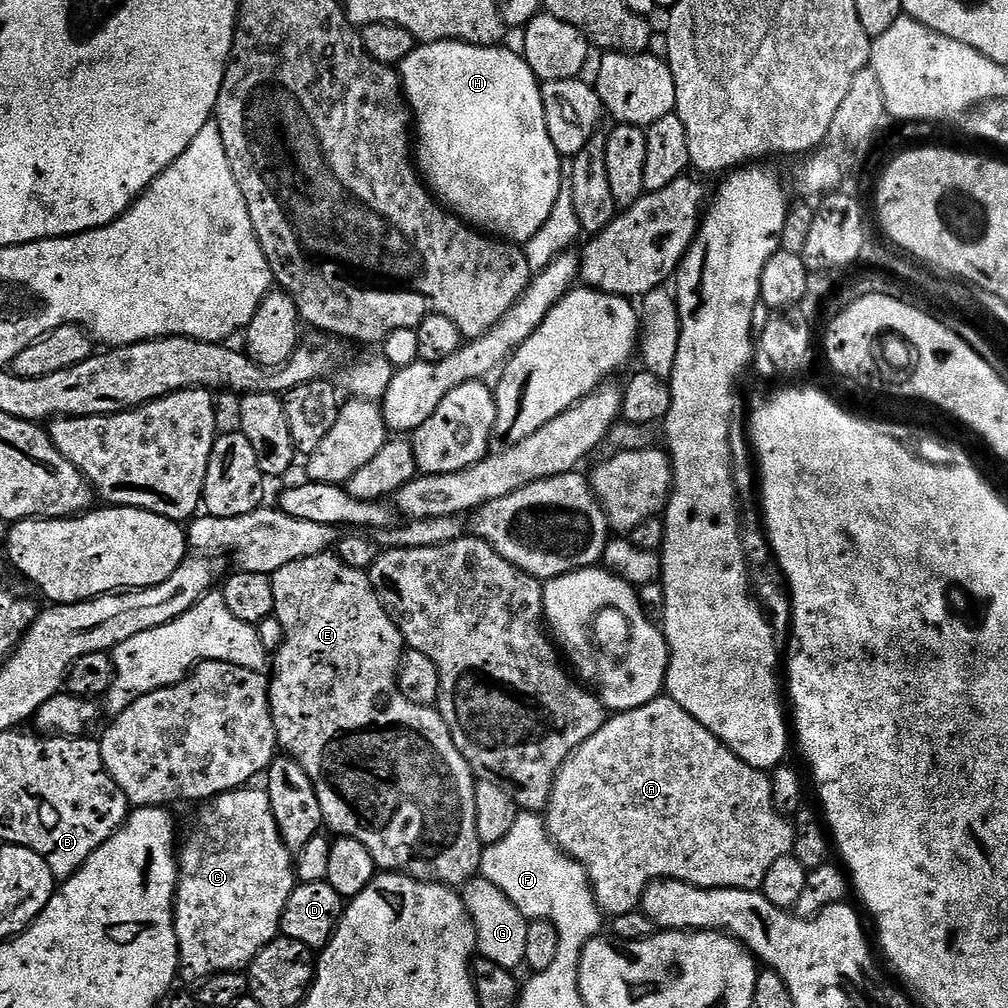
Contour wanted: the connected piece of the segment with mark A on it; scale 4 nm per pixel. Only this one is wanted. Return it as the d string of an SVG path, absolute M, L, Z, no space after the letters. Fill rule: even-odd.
M661 694L646 706L629 712L615 713L604 723L602 730L590 738L560 768L552 787L552 803L546 809L548 834L563 852L573 856L588 871L588 879L596 892L596 900L609 917L630 914L641 907L644 892L654 880L681 880L699 888L746 888L756 890L763 885L770 866L778 858L793 855L796 847L796 829L789 817L782 815L772 797L772 778L767 771L750 766L738 758L702 722L698 722L689 712L682 710L672 697Z

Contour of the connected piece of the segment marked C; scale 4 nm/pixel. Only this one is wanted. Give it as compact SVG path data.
M245 786L236 788L232 792L223 792L221 796L214 796L199 805L196 817L188 828L188 841L181 843L178 848L178 879L176 882L176 902L172 914L172 921L176 927L178 950L180 951L180 967L182 976L195 982L213 976L215 972L235 972L243 969L261 952L272 940L280 936L280 919L282 910L286 910L286 902L298 883L294 867L293 853L282 842L278 824L274 822L274 810L270 810L270 798L263 787Z

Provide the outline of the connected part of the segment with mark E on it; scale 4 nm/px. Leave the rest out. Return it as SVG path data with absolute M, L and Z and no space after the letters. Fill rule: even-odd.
M327 550L321 552L319 556L307 556L296 562L290 562L286 566L282 566L282 570L273 572L271 578L272 585L274 586L274 614L278 618L278 622L282 622L282 630L284 631L284 641L280 649L274 653L274 667L271 669L271 672L273 672L268 680L268 701L270 702L270 710L274 718L276 742L287 755L300 763L302 770L306 770L310 782L314 782L314 790L318 794L318 806L322 806L325 825L327 825L329 829L332 827L333 830L336 831L335 835L337 837L349 836L358 842L362 842L362 846L366 846L366 850L370 850L370 858L374 858L377 869L383 870L384 872L398 872L405 876L412 876L416 880L431 880L437 884L446 884L449 886L463 886L467 884L468 881L473 879L480 871L480 853L482 851L482 845L478 838L478 814L476 813L477 777L474 775L470 765L466 762L466 758L458 750L458 746L454 746L454 738L450 734L444 717L440 715L439 711L437 711L435 707L423 708L422 706L414 706L414 702L410 702L400 693L398 677L400 674L400 661L403 660L406 651L404 636L398 630L398 626L390 618L390 614L384 608L384 603L378 598L378 594L370 582L367 571L363 568L346 566L346 562L342 562L339 556Z

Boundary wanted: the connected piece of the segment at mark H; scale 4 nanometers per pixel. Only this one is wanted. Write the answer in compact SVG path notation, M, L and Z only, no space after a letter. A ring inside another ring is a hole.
M455 40L424 42L404 59L398 71L406 103L414 117L414 160L424 183L461 220L493 237L503 238L509 242L527 242L534 238L534 234L538 234L538 230L542 230L546 218L550 218L550 210L554 210L554 202L558 202L560 183L566 172L565 169L560 169L562 163L560 151L554 146L554 142L550 142L541 81L537 80L519 51L511 52L504 47Z

